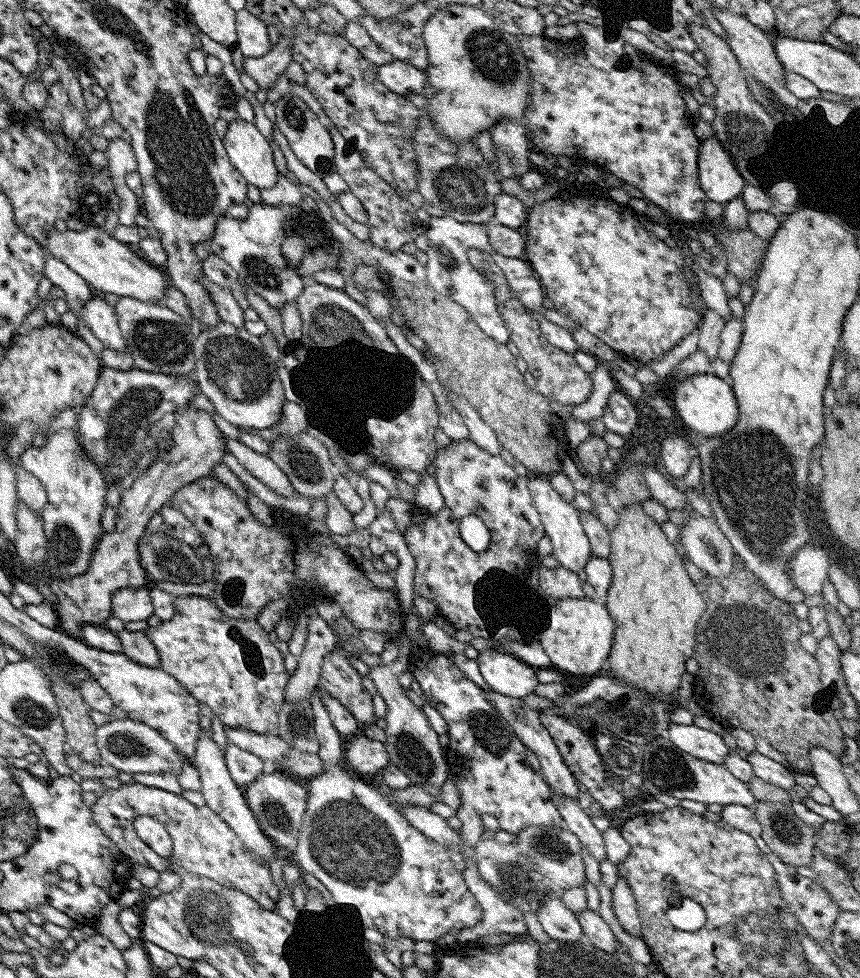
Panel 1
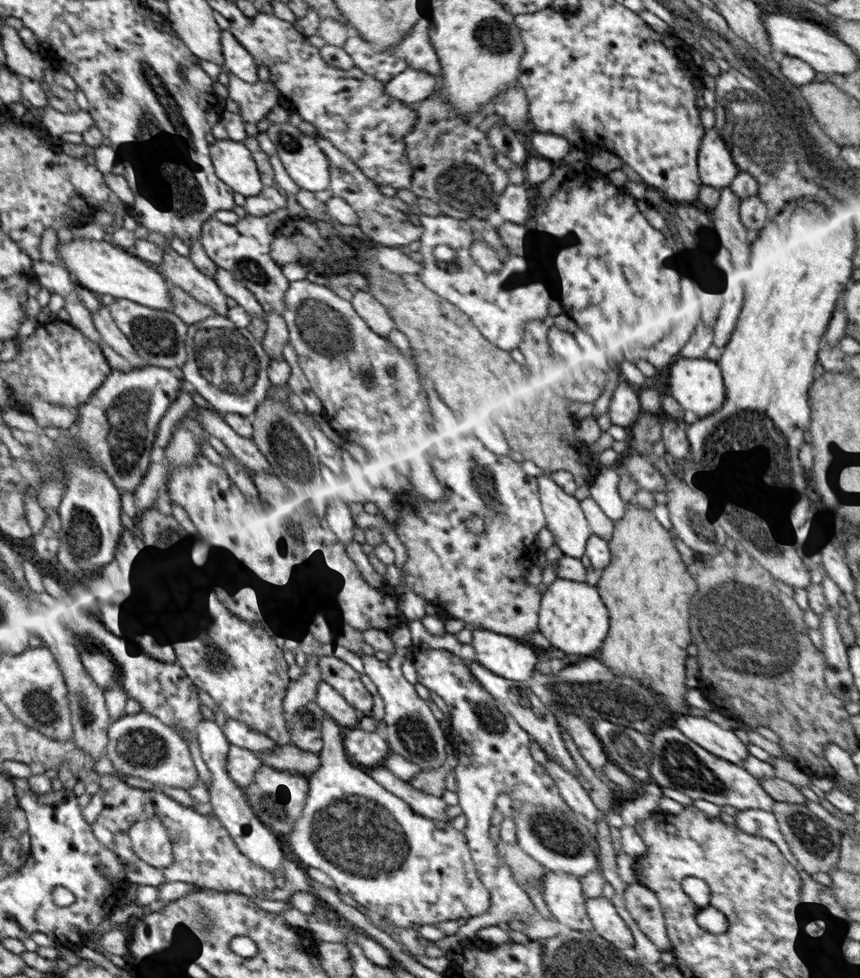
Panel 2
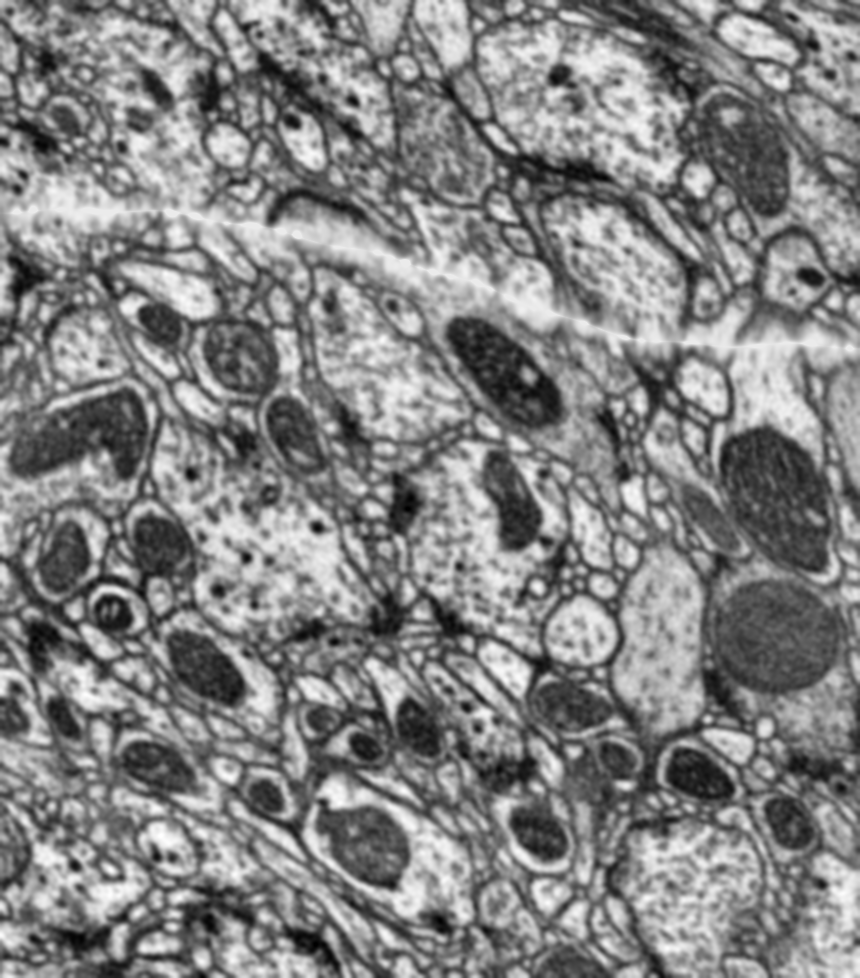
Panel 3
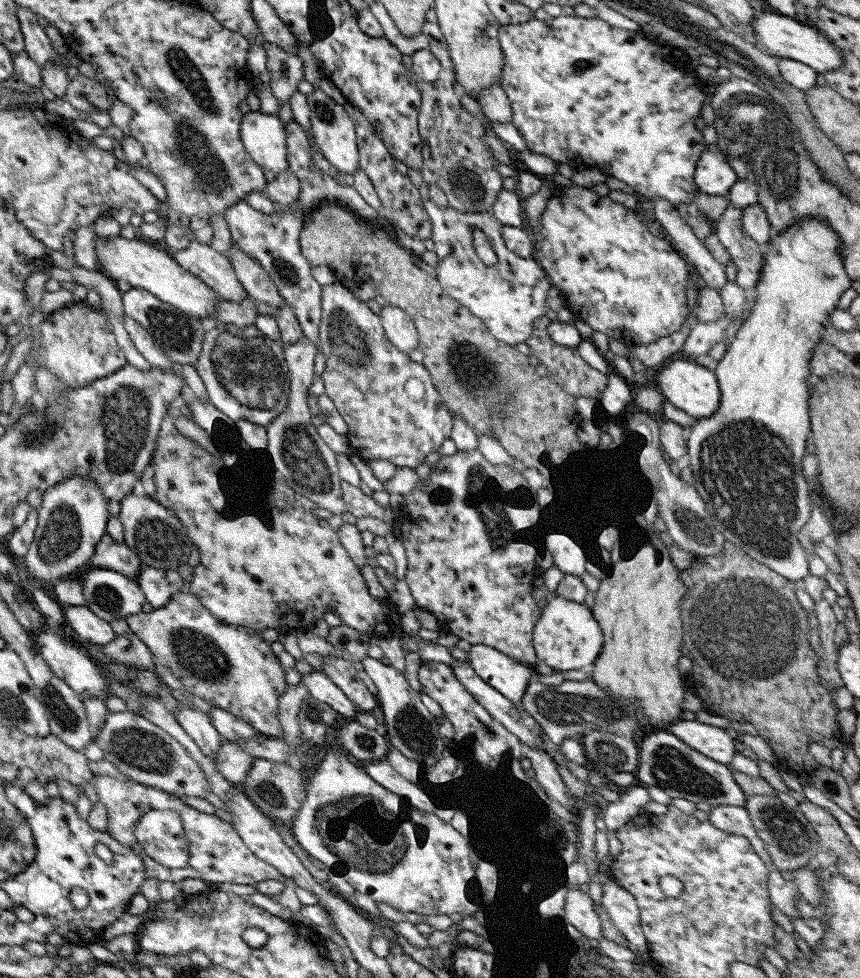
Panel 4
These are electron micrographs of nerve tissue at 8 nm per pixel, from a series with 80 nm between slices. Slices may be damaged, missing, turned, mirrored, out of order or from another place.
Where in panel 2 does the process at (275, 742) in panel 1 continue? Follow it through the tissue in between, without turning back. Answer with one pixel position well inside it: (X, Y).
(237, 734)

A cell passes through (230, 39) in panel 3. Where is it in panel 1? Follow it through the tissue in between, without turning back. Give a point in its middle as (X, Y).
(253, 39)

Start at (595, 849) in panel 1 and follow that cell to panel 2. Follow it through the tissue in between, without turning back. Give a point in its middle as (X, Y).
(577, 798)

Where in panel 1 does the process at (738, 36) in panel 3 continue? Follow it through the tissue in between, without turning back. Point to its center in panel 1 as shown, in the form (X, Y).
(833, 71)

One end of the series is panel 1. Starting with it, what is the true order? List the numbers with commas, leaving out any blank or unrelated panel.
1, 2, 4, 3

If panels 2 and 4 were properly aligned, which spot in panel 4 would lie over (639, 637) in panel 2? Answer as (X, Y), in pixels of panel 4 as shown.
(636, 649)

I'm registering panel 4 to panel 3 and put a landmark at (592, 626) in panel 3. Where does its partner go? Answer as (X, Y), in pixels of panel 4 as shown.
(571, 631)

